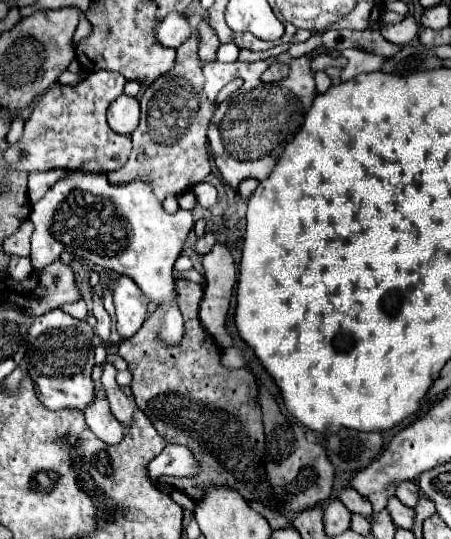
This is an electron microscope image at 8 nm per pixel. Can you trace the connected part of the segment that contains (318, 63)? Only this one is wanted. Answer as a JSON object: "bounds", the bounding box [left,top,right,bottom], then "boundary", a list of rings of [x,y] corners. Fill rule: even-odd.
{"bounds":[311,55,347,71],"boundary":[[[317,55],[311,63],[311,71],[323,71],[325,67],[329,65],[339,65],[339,67],[345,67],[347,65],[347,59],[345,57],[331,57],[331,55]]]}

